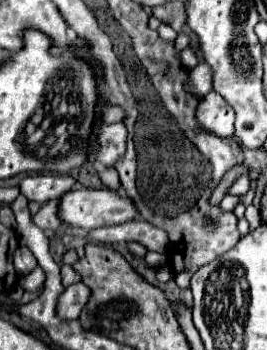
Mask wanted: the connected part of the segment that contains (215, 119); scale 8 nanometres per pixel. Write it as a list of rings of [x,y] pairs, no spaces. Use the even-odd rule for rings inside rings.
[[[215,91],[207,93],[197,107],[197,121],[211,133],[219,137],[233,137],[235,111],[233,107]]]

